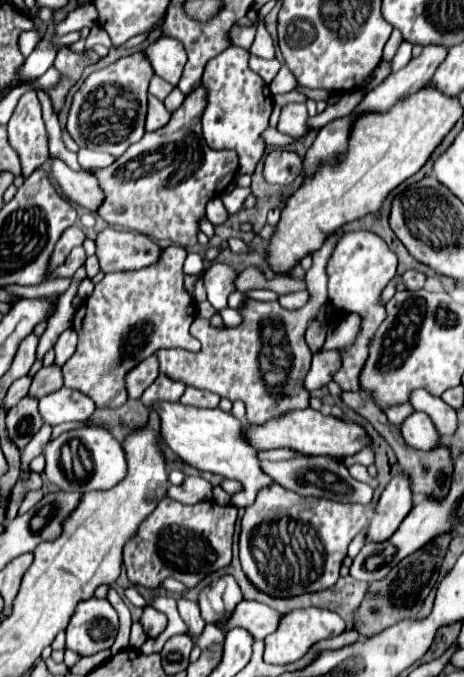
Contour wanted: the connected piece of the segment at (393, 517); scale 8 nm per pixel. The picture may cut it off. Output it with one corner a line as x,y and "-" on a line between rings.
396,476
382,492
372,520
366,528
366,542
388,540
412,508
412,490
408,476

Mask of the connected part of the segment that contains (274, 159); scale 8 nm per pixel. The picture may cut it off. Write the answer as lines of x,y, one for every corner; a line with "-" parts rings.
272,148
264,158
264,180
268,184
288,186
302,172
302,158
294,150

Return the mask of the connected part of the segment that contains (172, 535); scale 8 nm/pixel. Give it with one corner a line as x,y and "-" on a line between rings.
164,498
152,518
140,526
140,534
124,548
124,566
134,586
150,590
162,588
166,578
176,578
188,588
200,584
208,574
224,568
232,560
232,534
236,522
236,506
218,506
214,502
198,502
186,506
172,498

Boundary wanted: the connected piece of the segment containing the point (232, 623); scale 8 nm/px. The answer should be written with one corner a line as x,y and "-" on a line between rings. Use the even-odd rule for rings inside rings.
242,600
234,608
234,612
228,618
218,620
216,626
224,632
228,632
232,628
244,628
254,636
254,640
264,640
270,632
276,630
278,620
280,620
280,614
276,610
272,610
260,602

